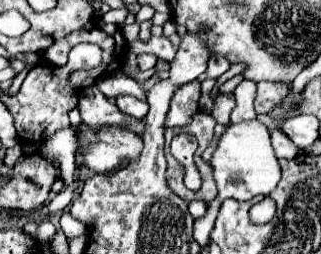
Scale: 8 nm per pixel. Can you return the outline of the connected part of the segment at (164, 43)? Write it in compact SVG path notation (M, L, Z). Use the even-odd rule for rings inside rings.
M151 37L147 43L133 41L133 43L129 43L129 51L135 55L137 53L155 53L163 61L171 61L175 57L175 47L171 45L171 41L167 37Z

